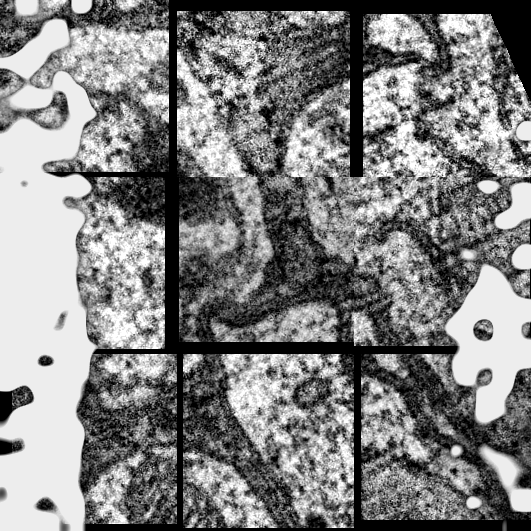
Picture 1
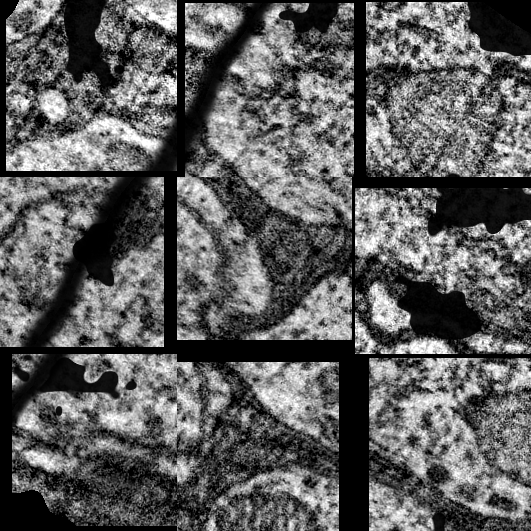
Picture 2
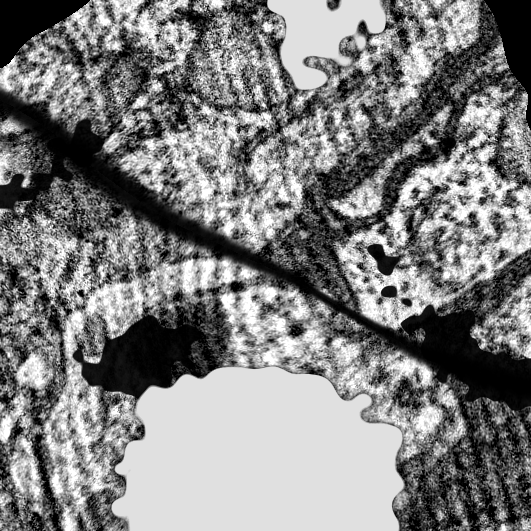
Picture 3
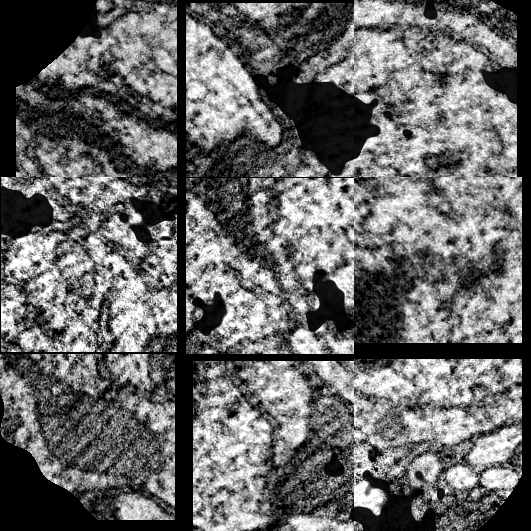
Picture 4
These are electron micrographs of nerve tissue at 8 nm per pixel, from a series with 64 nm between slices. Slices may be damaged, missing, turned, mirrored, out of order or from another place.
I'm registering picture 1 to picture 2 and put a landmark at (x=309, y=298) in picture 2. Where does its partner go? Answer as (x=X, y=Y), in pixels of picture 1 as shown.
(x=287, y=322)

